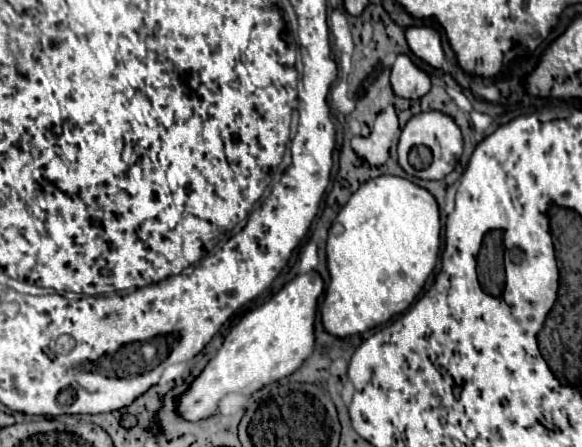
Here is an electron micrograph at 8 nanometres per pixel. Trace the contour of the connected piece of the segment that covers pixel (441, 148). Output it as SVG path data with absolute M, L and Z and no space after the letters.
M424 111L414 115L402 129L398 141L398 163L410 175L418 179L442 179L454 167L462 155L462 131L454 117L442 111Z

